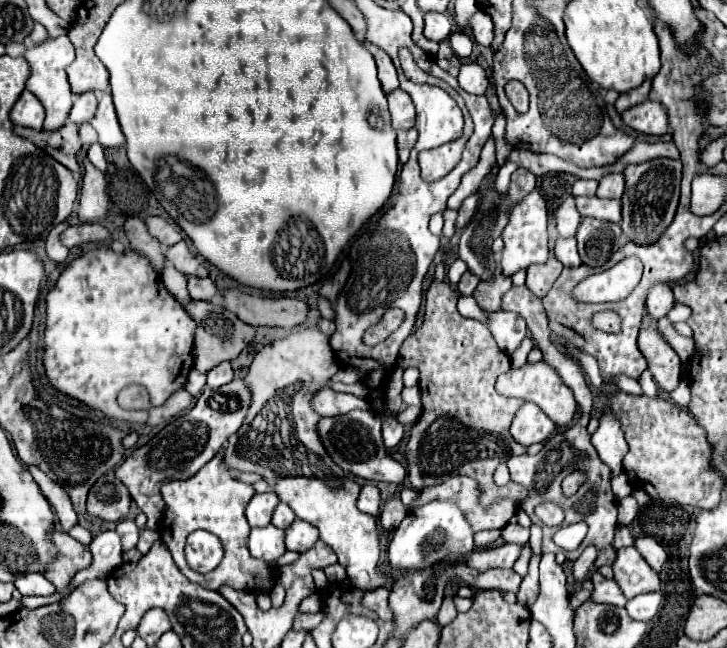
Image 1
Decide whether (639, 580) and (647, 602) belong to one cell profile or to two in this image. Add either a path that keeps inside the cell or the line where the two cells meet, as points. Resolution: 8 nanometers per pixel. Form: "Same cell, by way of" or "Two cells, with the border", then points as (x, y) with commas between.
Two cells, with the border (627, 600), (633, 599), (634, 597), (636, 597), (636, 595), (641, 595), (642, 593), (651, 593), (654, 591), (661, 590)

